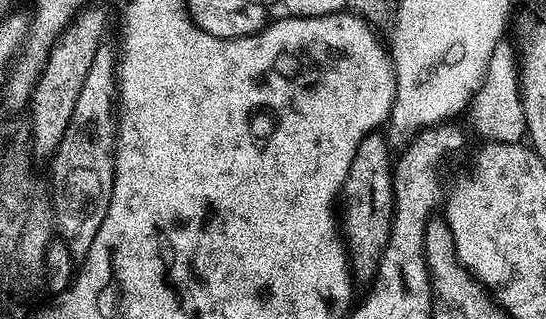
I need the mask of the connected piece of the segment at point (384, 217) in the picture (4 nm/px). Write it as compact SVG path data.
M370 134L359 142L355 150L355 158L351 162L351 170L347 170L347 178L341 184L339 206L349 206L347 223L355 226L361 233L355 237L357 244L351 257L352 275L365 282L372 281L377 274L377 264L381 261L381 249L389 240L389 230L393 219L393 178L391 175L390 147L384 135Z

